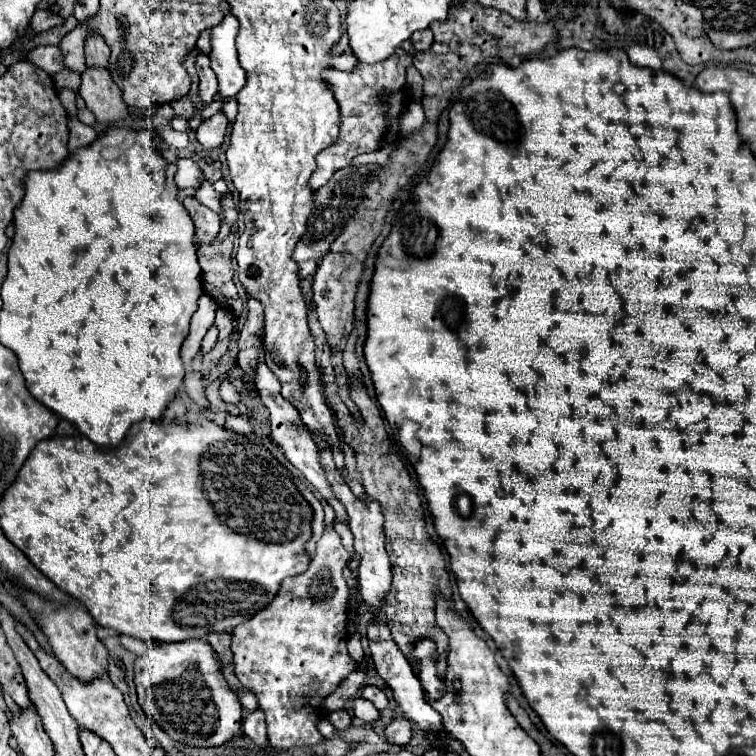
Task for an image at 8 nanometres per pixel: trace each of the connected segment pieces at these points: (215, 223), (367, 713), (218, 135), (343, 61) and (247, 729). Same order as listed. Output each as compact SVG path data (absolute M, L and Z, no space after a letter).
M194 196L184 198L184 208L188 210L190 218L196 224L196 244L198 242L212 242L220 230L220 218L214 210L200 204Z
M354 698L354 704L352 704L352 712L354 712L354 716L356 718L360 718L362 722L366 722L366 724L372 724L372 722L376 722L378 718L380 718L380 712L378 712L378 708L370 702L370 700L366 700L366 698Z
M216 112L214 116L210 116L208 120L204 120L204 122L200 124L200 128L196 130L196 138L198 138L198 142L200 142L206 150L212 150L212 148L218 148L218 146L224 142L226 128L228 128L226 116L220 114L220 112Z
M344 34L342 40L340 40L340 54L336 54L334 58L334 66L332 68L338 68L338 70L352 70L356 64L358 64L358 58L352 54L350 50L350 44L348 44L348 36Z
M256 710L254 714L244 714L242 732L244 732L252 742L256 742L258 746L262 746L262 748L268 746L268 738L266 738L266 722L264 722L262 710Z

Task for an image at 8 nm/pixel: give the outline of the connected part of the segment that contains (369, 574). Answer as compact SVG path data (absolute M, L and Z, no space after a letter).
M316 442L322 454L322 466L326 470L326 480L330 480L330 486L336 494L336 498L346 506L348 514L350 514L350 530L354 534L354 548L360 556L360 568L358 568L358 586L360 586L360 596L362 602L370 608L370 610L380 610L384 600L386 600L386 592L390 590L390 582L392 582L392 572L390 572L390 560L384 548L384 516L380 512L378 502L370 500L370 498L358 498L350 492L348 484L344 482L342 474L336 470L334 460L332 460L332 452L328 446L322 446L322 442Z

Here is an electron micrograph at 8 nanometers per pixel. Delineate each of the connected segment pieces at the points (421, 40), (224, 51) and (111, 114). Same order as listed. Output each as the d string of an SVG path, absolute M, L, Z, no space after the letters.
M430 32L416 34L416 36L412 38L412 44L414 44L414 48L416 48L418 52L424 52L424 50L428 50L430 44L432 44L432 34L430 34Z
M226 14L224 20L212 28L212 50L210 66L218 78L218 94L224 98L236 96L246 84L246 70L238 62L236 54L238 20Z
M86 68L82 72L80 96L86 108L94 112L96 120L104 126L116 124L128 116L128 106L122 100L122 90L112 82L112 76L104 68Z

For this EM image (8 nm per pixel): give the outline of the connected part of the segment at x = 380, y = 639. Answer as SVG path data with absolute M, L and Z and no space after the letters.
M370 624L368 626L368 642L370 642L370 656L374 660L374 666L378 670L378 674L384 678L384 682L390 686L392 694L394 694L394 702L396 706L400 708L400 712L410 720L414 722L420 730L424 732L432 732L438 736L438 742L442 742L442 752L448 752L446 750L446 742L440 738L444 730L444 722L442 722L442 716L426 702L424 698L424 690L420 686L420 680L418 676L412 672L412 666L410 662L406 660L406 656L402 654L402 650L398 648L398 644L392 640L392 634L390 630L384 626L384 624Z

